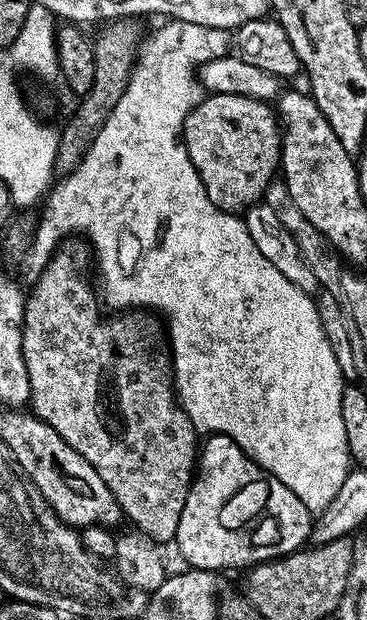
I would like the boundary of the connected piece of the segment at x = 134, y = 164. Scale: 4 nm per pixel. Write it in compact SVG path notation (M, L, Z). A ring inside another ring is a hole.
M173 19L165 24L165 27L158 28L149 39L147 36L141 42L136 56L136 66L132 68L132 76L128 79L126 89L118 105L114 105L110 117L106 117L106 125L102 125L98 137L94 137L94 145L90 145L78 169L63 176L59 180L60 184L49 193L48 200L44 203L44 212L39 212L34 241L26 253L22 270L29 275L29 280L35 281L44 272L44 266L52 258L62 240L73 233L80 233L76 231L85 231L98 256L98 263L100 259L100 271L108 282L108 291L116 295L118 302L144 309L151 309L155 304L165 307L166 331L168 327L168 335L172 338L170 362L174 372L176 394L184 414L190 417L192 426L197 432L228 435L260 468L278 477L278 481L282 481L282 485L286 485L286 489L290 489L290 493L294 493L294 497L298 497L298 501L302 501L302 505L306 505L308 511L311 507L321 507L324 511L328 505L328 495L334 495L332 491L336 493L339 491L336 488L336 475L340 475L340 471L349 470L344 467L344 455L340 455L340 447L312 447L312 443L347 443L342 419L342 396L346 383L320 383L320 375L328 375L328 371L336 375L338 361L334 361L334 349L330 349L330 341L326 341L317 300L302 289L298 289L298 285L286 281L286 277L282 277L282 273L278 273L278 269L274 269L274 265L270 265L270 261L262 257L262 252L254 245L254 240L247 231L245 220L239 214L218 209L218 205L214 205L210 197L206 197L206 189L188 156L182 136L186 117L197 107L202 98L198 69L212 59L229 54L229 32L194 25L190 21L181 19ZM312 475L324 475L324 479L316 483L316 491L312 491Z

